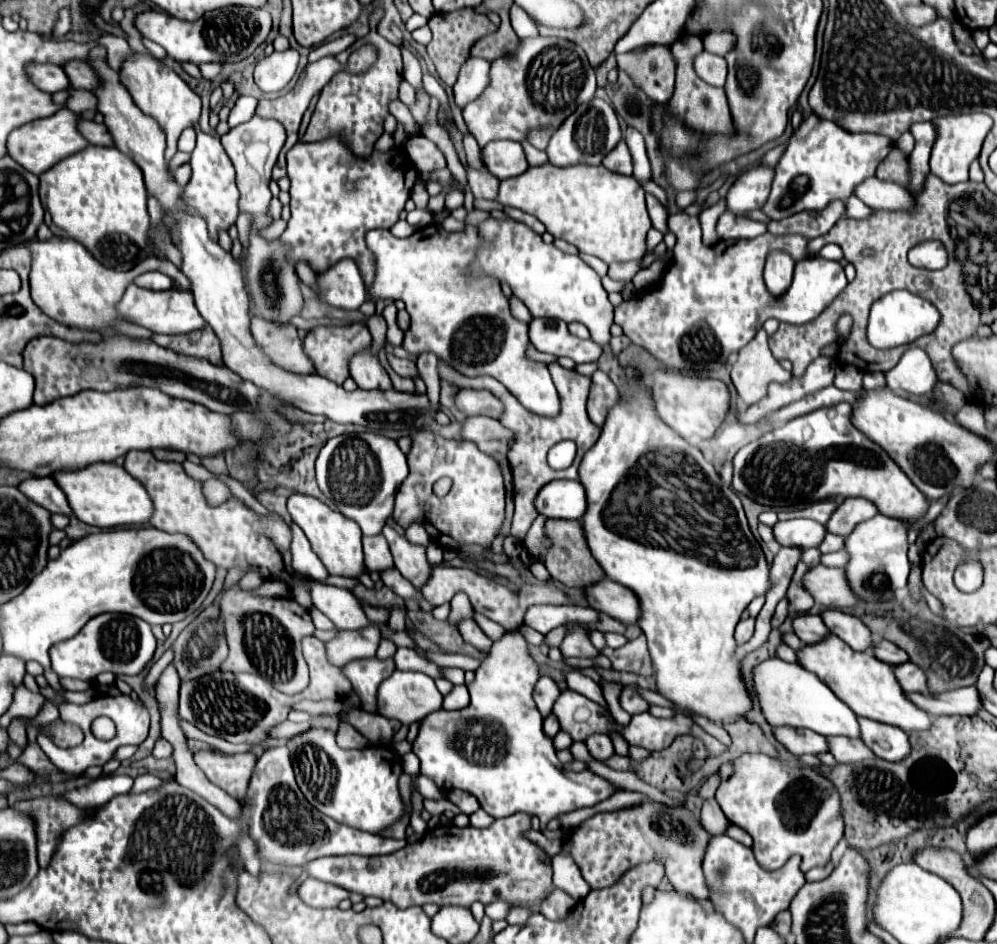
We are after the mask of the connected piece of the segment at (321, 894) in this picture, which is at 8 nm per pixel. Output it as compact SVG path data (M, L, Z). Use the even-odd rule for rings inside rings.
M313 877L305 879L299 885L299 897L311 907L337 907L349 895L351 895L349 891Z

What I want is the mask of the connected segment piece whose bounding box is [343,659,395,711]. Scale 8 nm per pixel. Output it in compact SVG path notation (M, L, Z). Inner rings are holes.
M357 659L343 667L345 675L353 683L353 691L361 697L361 707L375 711L375 693L381 681L385 681L393 671L395 663L393 659L381 661L381 659Z

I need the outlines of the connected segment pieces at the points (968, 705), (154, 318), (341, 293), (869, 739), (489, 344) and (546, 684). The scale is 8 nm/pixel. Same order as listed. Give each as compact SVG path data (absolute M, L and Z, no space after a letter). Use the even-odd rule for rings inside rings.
M963 687L947 693L931 695L927 693L905 693L909 701L915 701L919 709L925 713L937 717L937 715L971 715L981 709L977 689L975 687Z
M131 283L121 299L121 303L117 305L117 309L135 325L143 325L147 329L151 329L153 333L167 333L167 335L181 335L181 333L191 333L191 331L199 331L207 325L207 321L199 315L195 301L191 297L191 291L175 291L175 289L167 289L167 291L153 291L153 289L143 289L137 287L135 283Z
M343 259L317 275L317 285L321 301L333 307L351 311L365 303L365 285L355 261L351 259Z
M857 717L859 719L859 729L861 729L861 741L881 759L887 761L901 761L907 757L909 741L907 733L885 723L871 721L867 717Z
M427 225L417 229L411 237L399 239L393 237L387 229L373 229L367 233L367 247L377 257L377 275L371 285L371 297L387 297L387 299L401 299L407 305L407 313L411 315L411 327L405 331L403 349L407 353L419 357L421 353L435 353L437 359L449 363L455 371L467 377L491 375L499 379L525 407L533 413L555 417L559 413L559 395L551 381L545 363L525 361L525 345L529 343L527 337L527 323L517 321L509 311L509 299L503 295L501 285L495 277L473 277L469 273L471 263L481 247L479 229L475 225L465 225L459 233L449 233L441 225ZM513 371L519 377L519 385L513 379Z
M541 677L539 679L539 683L535 685L535 691L533 691L533 699L535 699L535 705L537 705L537 709L543 717L551 715L553 703L557 701L559 693L561 691L557 689L557 683L551 677Z

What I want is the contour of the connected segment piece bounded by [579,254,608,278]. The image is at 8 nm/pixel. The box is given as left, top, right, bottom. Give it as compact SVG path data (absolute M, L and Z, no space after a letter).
M579 254L580 258L589 265L601 278L607 275L608 265L599 258Z

